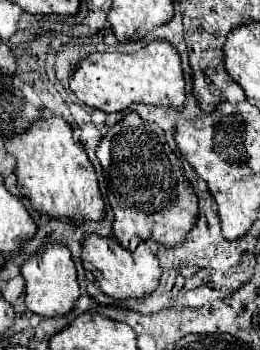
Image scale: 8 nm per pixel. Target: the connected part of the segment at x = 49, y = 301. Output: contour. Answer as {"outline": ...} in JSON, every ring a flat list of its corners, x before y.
{"outline":[[45,244,41,250,31,254,21,264,21,276,25,278,25,304,31,312,39,316,63,316,67,314,77,298,79,298,79,284,75,264,71,260,69,248,63,244]]}

